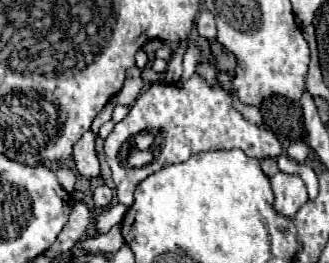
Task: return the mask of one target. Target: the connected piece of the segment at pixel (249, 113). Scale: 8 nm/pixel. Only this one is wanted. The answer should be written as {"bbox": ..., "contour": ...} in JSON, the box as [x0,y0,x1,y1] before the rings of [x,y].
{"bbox":[233,98,265,128],"contour":[[[237,98],[233,100],[233,108],[235,108],[245,120],[249,120],[251,124],[255,124],[255,126],[259,126],[259,128],[265,126],[265,124],[263,124],[263,116],[261,116],[261,112],[259,112],[257,108],[253,108],[253,106],[243,106]]]}

